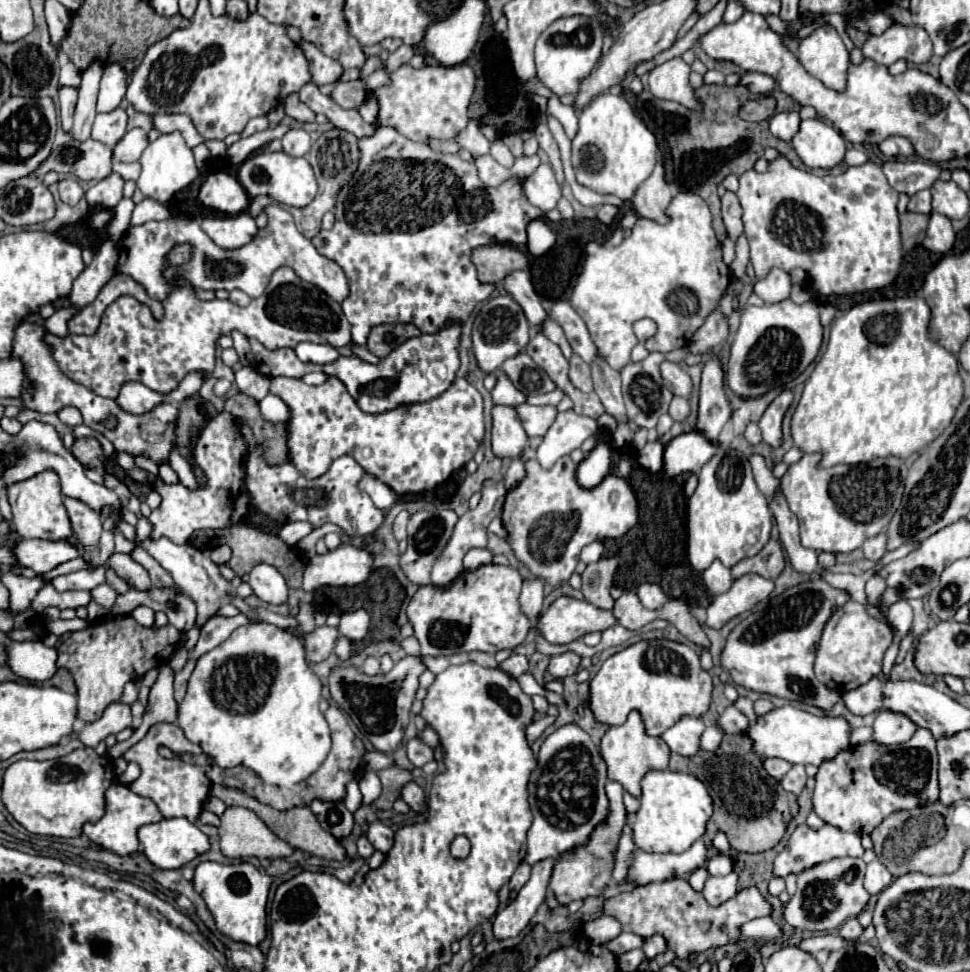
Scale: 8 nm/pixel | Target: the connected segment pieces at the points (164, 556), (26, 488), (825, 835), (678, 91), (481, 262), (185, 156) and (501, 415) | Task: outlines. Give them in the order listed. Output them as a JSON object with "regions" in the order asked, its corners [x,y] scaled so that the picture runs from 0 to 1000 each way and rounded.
{"regions":[[[[152,552],[143,559],[143,563],[147,563],[156,573],[160,573],[164,577],[164,581],[176,590],[182,604],[201,618],[203,643],[209,643],[228,624],[228,620],[234,616],[234,612],[240,610],[238,600],[226,592],[226,585],[218,577],[215,567],[207,567],[207,565],[197,563],[197,561],[180,561],[176,555],[170,555],[170,552],[166,552],[166,555]]],[[[44,485],[38,487],[26,495],[18,495],[9,501],[9,517],[13,526],[13,544],[24,552],[24,555],[73,555],[77,559],[77,552],[73,550],[73,536],[69,534],[69,526],[65,522],[65,507],[61,501],[61,491],[57,485]]],[[[824,849],[818,855],[818,859],[815,859],[813,867],[809,869],[809,873],[801,880],[797,900],[811,902],[813,898],[830,896],[832,892],[838,892],[840,888],[848,888],[853,884],[871,882],[871,880],[875,880],[875,882],[890,882],[890,869],[888,869],[888,861],[884,857],[871,857],[871,855],[865,855],[863,851],[857,851],[857,849],[848,849],[842,855],[834,853],[832,849]]],[[[702,59],[690,61],[669,75],[669,94],[679,102],[698,104],[710,112],[716,112],[719,102],[710,87],[710,75],[712,69]]],[[[502,252],[488,258],[488,271],[496,291],[516,291],[527,279],[543,277],[543,264],[525,252]]],[[[185,135],[166,139],[162,145],[154,147],[154,151],[147,155],[143,168],[145,168],[145,180],[141,184],[141,192],[145,194],[145,199],[149,203],[156,203],[164,209],[176,207],[180,199],[191,194],[193,190],[197,190],[205,180],[201,166],[199,166],[199,157],[193,151],[193,147],[189,147],[189,141],[185,139]]],[[[510,417],[508,419],[508,443],[506,443],[508,466],[514,472],[535,472],[543,458],[543,445],[531,427],[531,419]]]]}

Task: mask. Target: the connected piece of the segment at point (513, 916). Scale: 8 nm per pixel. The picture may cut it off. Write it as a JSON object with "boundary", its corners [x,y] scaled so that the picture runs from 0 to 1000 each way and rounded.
{"boundary":[[[560,884],[549,890],[547,904],[537,913],[533,925],[510,941],[508,948],[510,966],[533,964],[543,954],[547,943],[554,939],[556,931],[562,927],[562,917],[566,910],[570,890],[572,884]]]}

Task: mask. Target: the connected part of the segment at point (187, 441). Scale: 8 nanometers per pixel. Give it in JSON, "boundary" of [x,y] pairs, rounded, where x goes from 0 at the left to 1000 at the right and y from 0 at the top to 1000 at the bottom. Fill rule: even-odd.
{"boundary":[[[205,406],[197,408],[197,410],[191,410],[185,421],[187,421],[187,425],[185,425],[185,435],[182,435],[182,443],[180,443],[182,452],[185,452],[182,464],[199,480],[201,493],[205,493],[207,497],[211,497],[213,493],[211,493],[209,485],[199,476],[199,470],[197,470],[199,460],[195,460],[195,458],[201,458],[201,452],[205,450],[207,441],[211,439],[211,435],[215,431],[220,431],[224,427],[224,423],[222,423],[222,419],[215,413],[207,410]]]}

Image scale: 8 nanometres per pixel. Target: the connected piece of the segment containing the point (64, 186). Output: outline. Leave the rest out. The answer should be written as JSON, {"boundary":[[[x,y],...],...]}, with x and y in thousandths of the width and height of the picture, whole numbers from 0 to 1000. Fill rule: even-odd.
{"boundary":[[[63,184],[63,186],[61,186],[61,203],[63,203],[65,209],[69,209],[69,211],[79,211],[81,205],[86,203],[86,199],[88,199],[88,197],[84,194],[81,186],[77,186],[77,184]]]}

